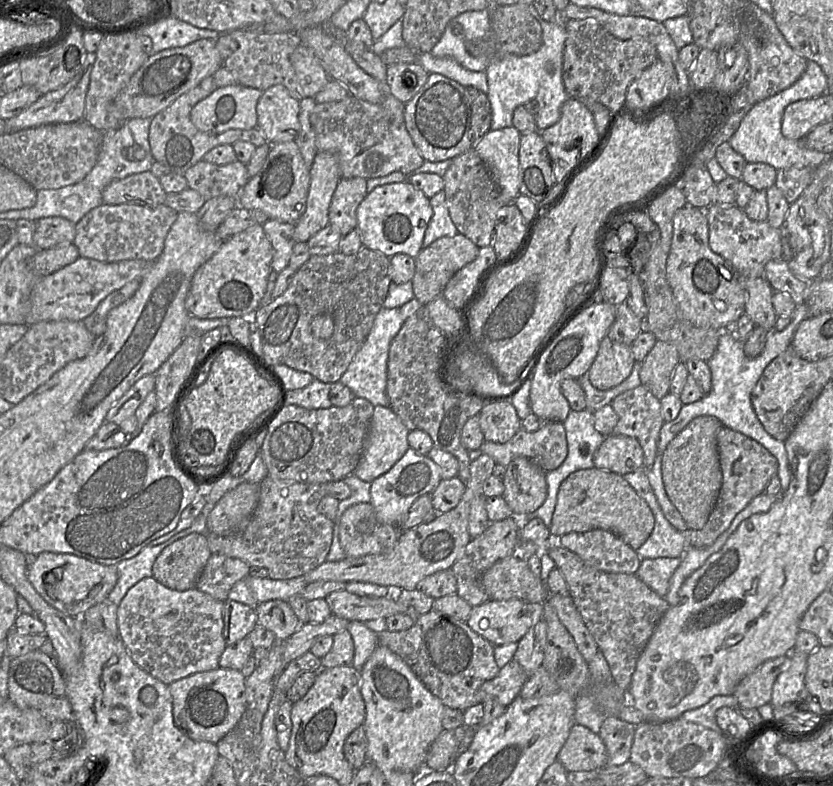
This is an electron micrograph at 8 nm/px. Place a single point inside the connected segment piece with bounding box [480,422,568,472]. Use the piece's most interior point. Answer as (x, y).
(547, 447)

